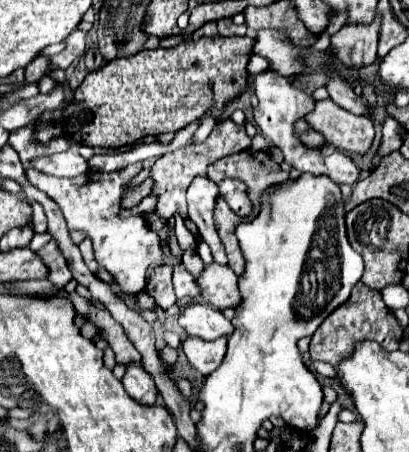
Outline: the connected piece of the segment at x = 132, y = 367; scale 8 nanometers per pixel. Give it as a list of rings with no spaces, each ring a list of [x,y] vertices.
[[[128,364],[126,366],[126,374],[122,378],[122,384],[126,388],[126,392],[140,404],[144,406],[152,406],[156,402],[158,390],[154,386],[152,376],[142,368],[142,364]]]

